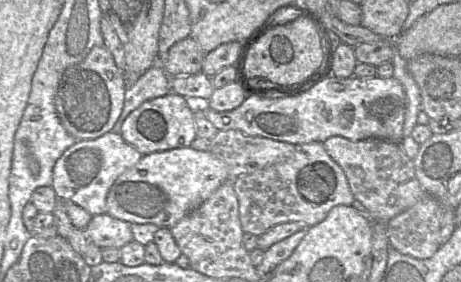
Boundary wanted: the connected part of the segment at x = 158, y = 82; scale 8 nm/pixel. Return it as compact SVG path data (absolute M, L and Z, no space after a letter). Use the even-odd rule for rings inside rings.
M157 61L135 83L127 85L122 112L111 132L120 134L124 120L133 110L144 102L165 96L171 91L171 77Z

